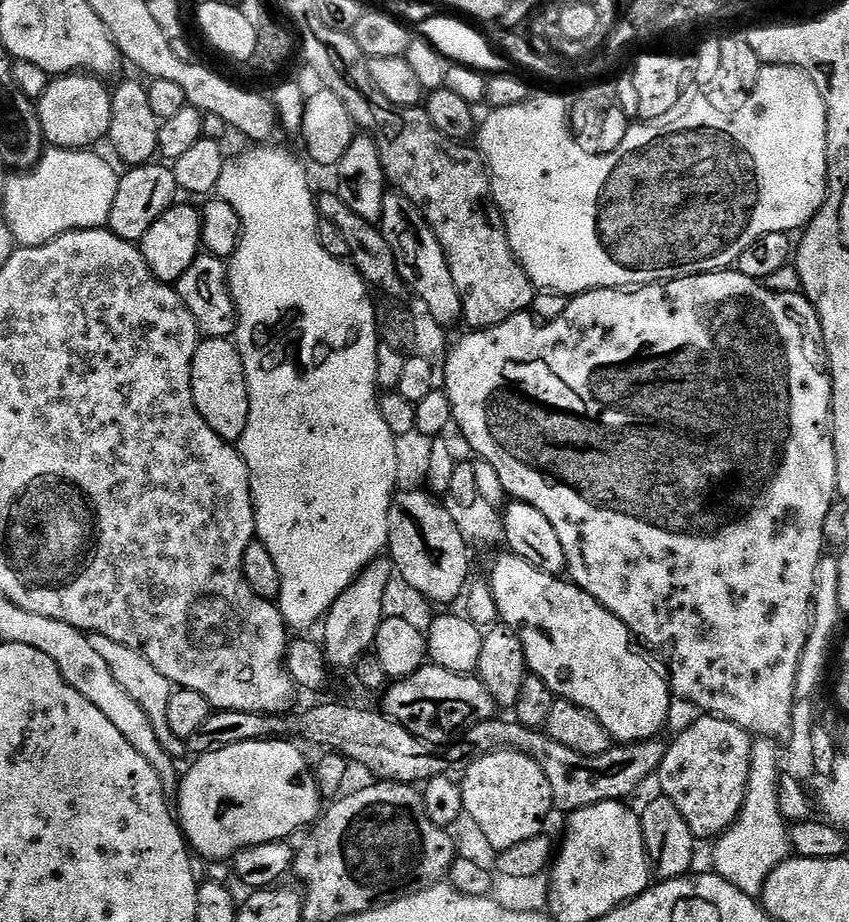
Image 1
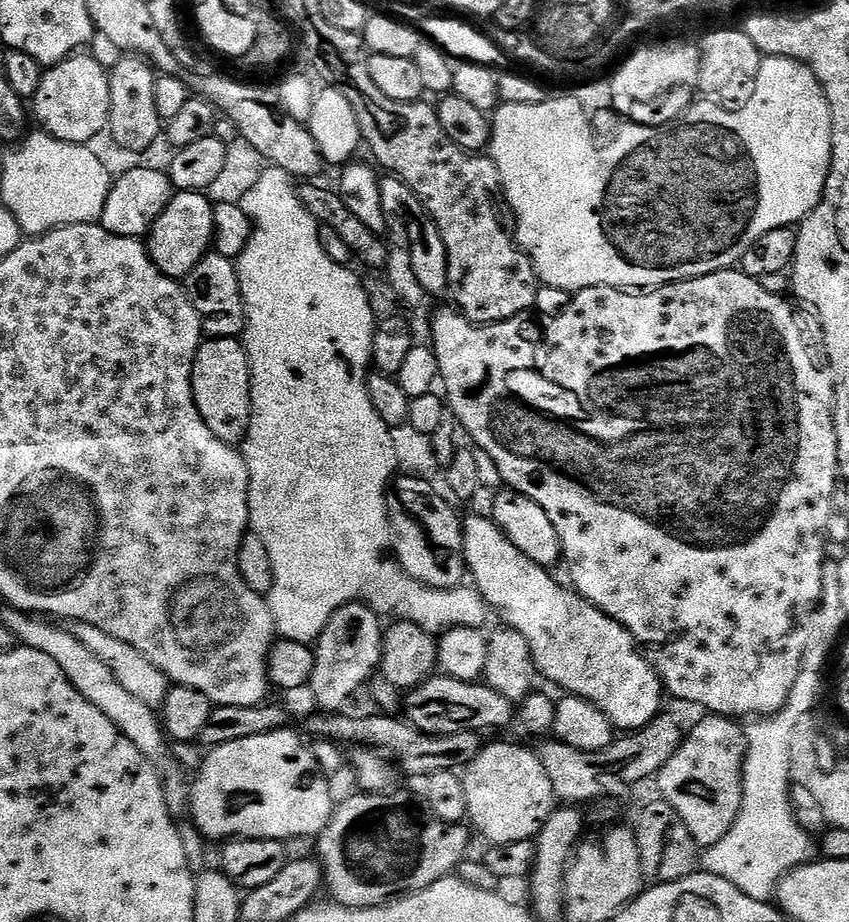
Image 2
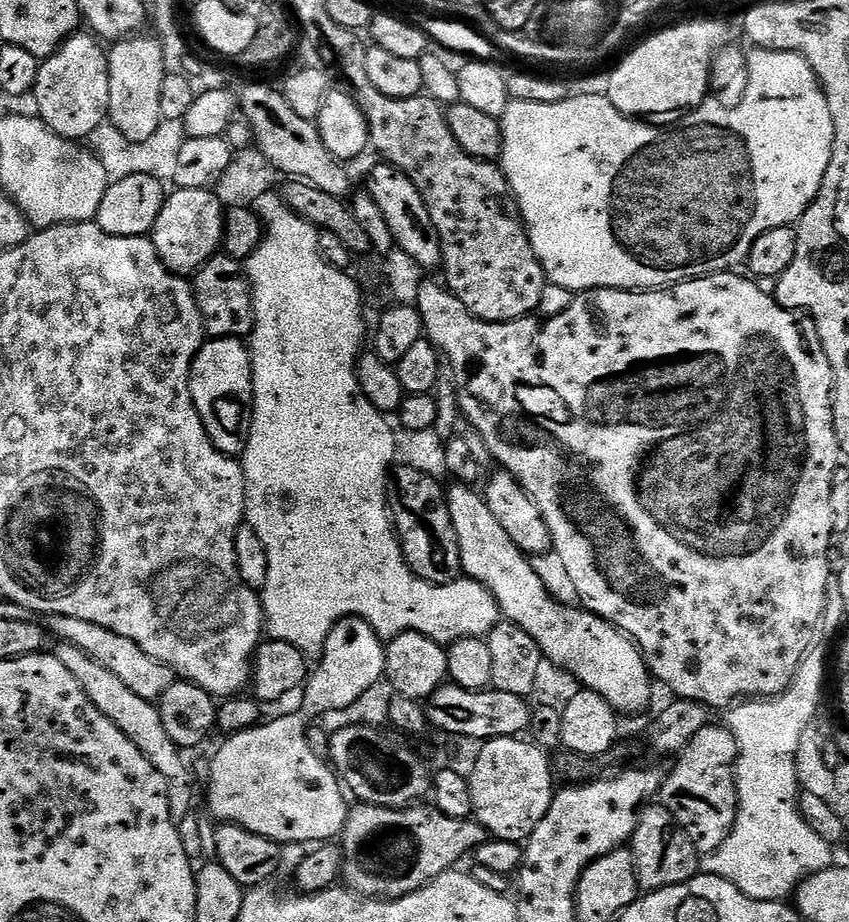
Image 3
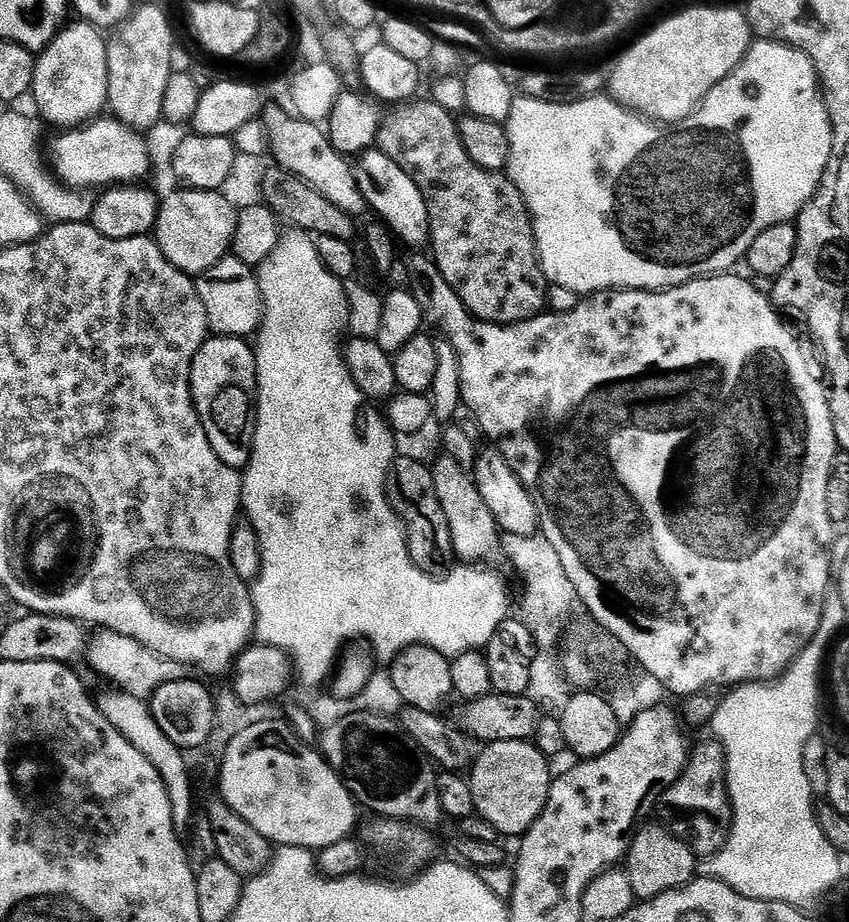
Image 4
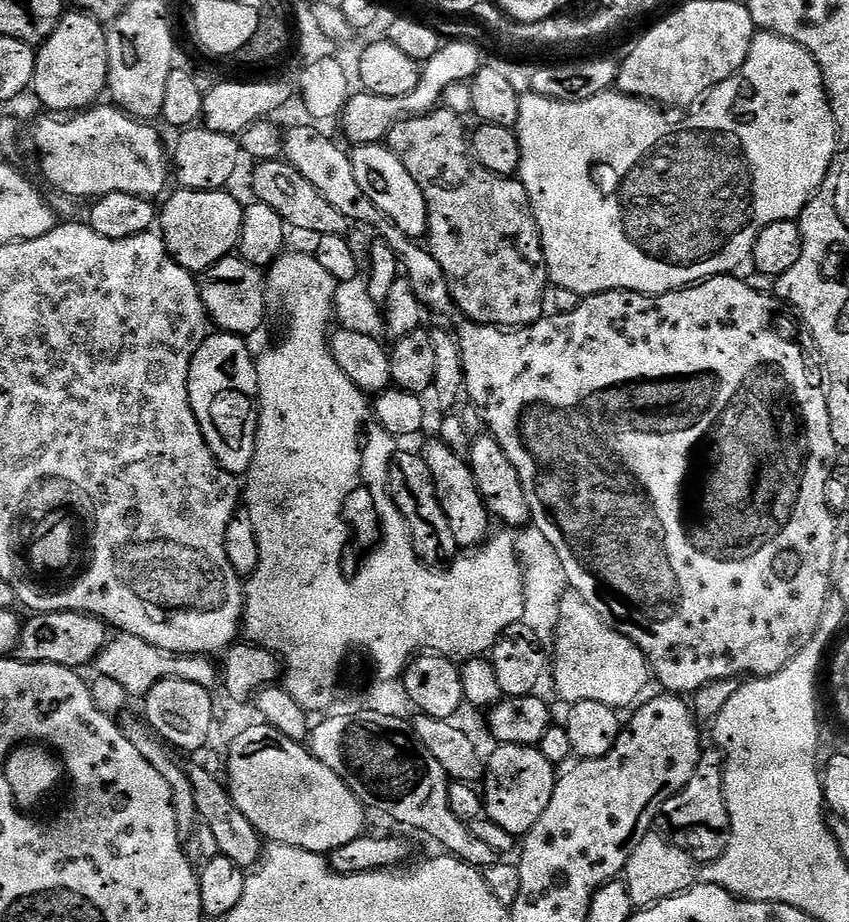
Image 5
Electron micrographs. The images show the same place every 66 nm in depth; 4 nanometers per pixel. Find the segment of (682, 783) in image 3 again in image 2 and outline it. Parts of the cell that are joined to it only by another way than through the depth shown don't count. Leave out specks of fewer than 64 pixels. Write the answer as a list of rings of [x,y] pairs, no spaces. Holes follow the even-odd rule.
[[[708,714],[691,729],[687,729],[682,746],[678,746],[678,754],[662,766],[659,776],[656,777],[658,786],[661,787],[660,799],[665,800],[686,822],[686,830],[690,830],[690,838],[704,850],[713,848],[734,826],[738,818],[738,810],[742,806],[744,793],[744,755],[748,749],[748,738],[743,727],[739,728],[737,721],[730,716],[717,716]]]

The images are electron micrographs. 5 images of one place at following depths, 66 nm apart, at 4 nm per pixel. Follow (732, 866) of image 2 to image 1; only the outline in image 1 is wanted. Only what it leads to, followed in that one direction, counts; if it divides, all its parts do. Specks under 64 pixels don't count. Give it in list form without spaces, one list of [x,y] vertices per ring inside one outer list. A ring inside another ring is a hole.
[[[757,739],[752,746],[752,765],[748,793],[735,824],[715,841],[712,864],[715,875],[730,886],[753,898],[764,891],[764,883],[777,864],[789,859],[790,828],[778,804],[778,786],[782,775],[782,752],[773,741]]]

